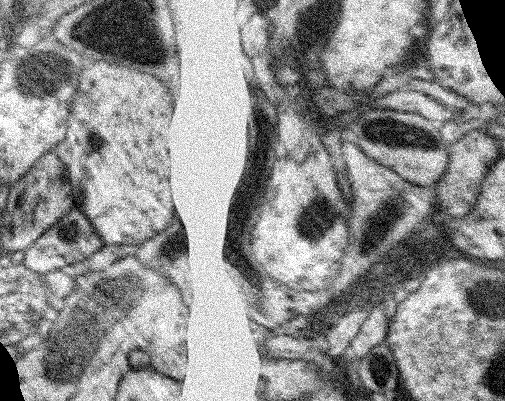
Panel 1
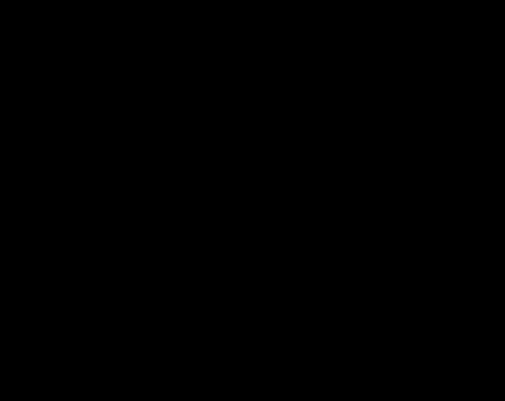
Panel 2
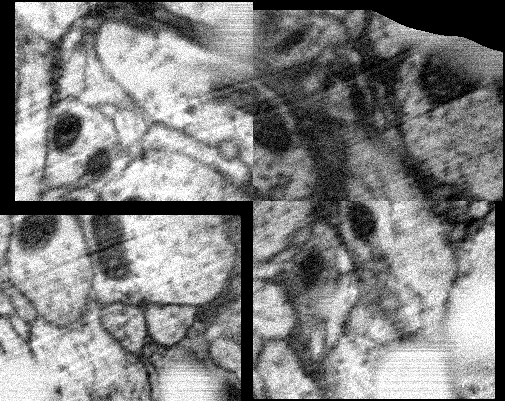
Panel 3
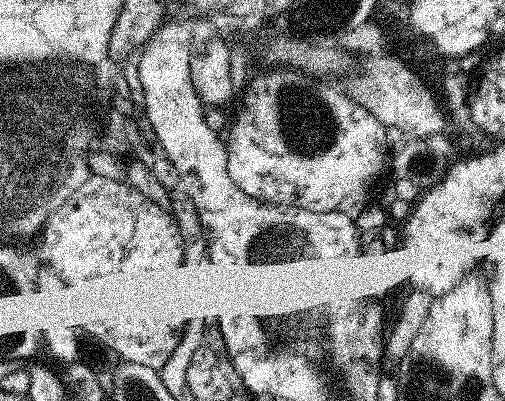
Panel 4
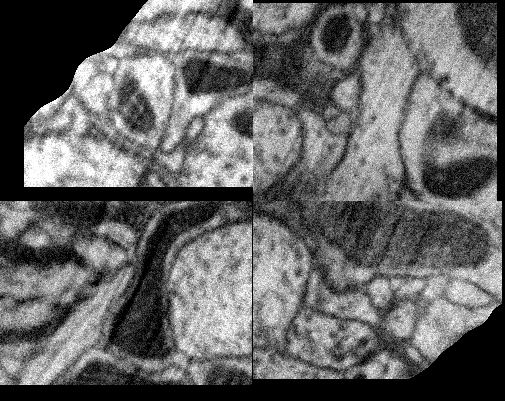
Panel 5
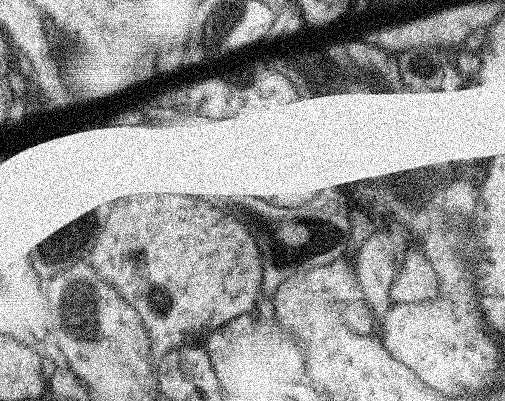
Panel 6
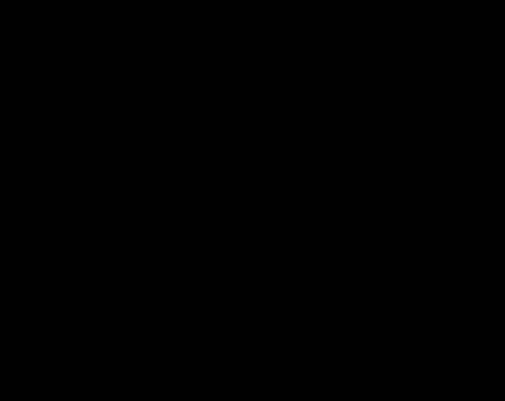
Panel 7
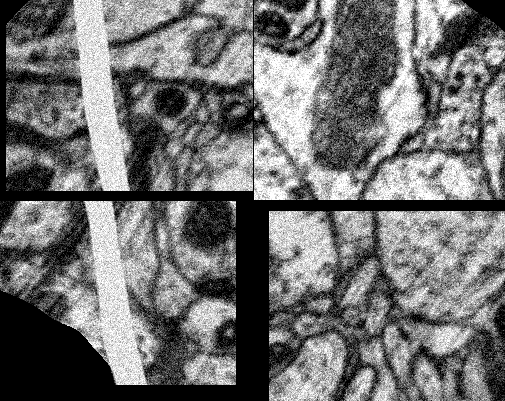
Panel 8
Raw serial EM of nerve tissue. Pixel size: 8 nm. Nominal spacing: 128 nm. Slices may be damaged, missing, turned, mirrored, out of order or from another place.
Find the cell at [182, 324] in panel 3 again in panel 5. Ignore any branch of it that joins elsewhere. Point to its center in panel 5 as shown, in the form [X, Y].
[353, 303]

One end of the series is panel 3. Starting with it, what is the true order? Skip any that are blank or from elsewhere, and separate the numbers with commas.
3, 6, 1, 5, 8, 4

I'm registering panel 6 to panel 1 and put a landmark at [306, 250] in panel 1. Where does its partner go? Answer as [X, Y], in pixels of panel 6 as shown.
[271, 93]

